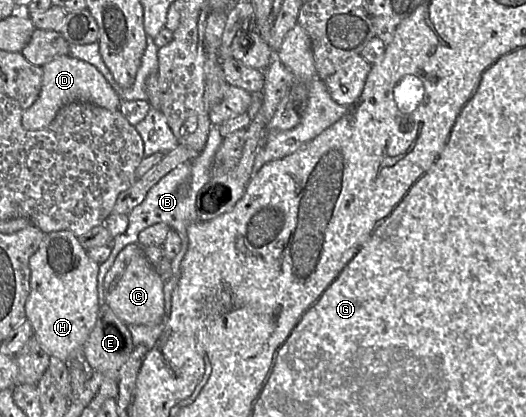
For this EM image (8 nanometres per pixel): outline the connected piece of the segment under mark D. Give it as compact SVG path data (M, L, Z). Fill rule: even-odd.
M62 55L47 62L42 68L43 80L40 94L22 114L22 126L26 130L44 129L54 120L64 105L74 101L89 102L112 111L119 110L122 99L92 64L71 55Z

